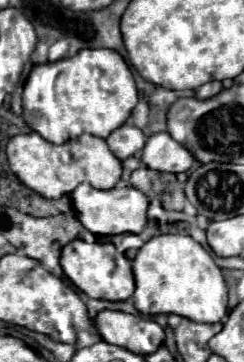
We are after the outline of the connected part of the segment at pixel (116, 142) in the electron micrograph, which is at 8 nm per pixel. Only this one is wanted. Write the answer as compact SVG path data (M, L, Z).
M122 125L122 127L118 127L116 131L110 133L106 143L118 159L126 159L126 157L132 157L132 155L142 151L146 137L138 127Z

